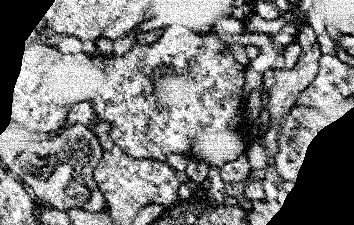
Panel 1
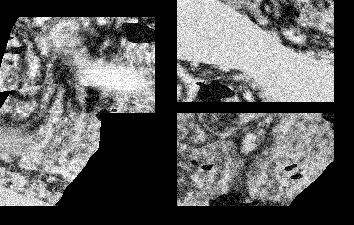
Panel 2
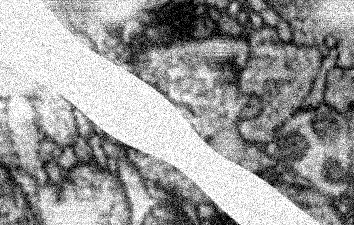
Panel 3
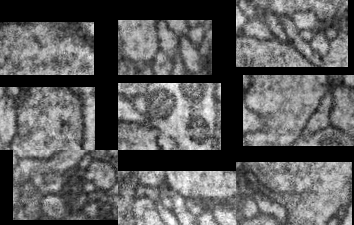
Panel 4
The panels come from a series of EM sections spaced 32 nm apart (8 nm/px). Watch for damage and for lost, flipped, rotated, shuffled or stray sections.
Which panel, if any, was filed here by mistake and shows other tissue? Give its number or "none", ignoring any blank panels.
none

